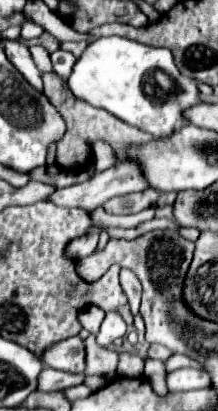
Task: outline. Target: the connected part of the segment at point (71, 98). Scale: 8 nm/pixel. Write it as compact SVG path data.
M42 72L42 80L44 80L44 94L48 94L48 98L52 98L52 104L60 110L62 118L68 122L68 130L64 134L64 138L57 143L56 162L59 167L66 167L68 170L78 170L80 164L92 164L92 146L102 140L108 142L118 158L118 162L124 162L128 158L128 150L132 146L142 146L152 142L152 134L144 134L142 130L136 130L134 126L128 126L126 122L122 122L120 118L112 116L110 112L90 106L88 102L76 98L68 84L60 78L60 74L56 72Z

